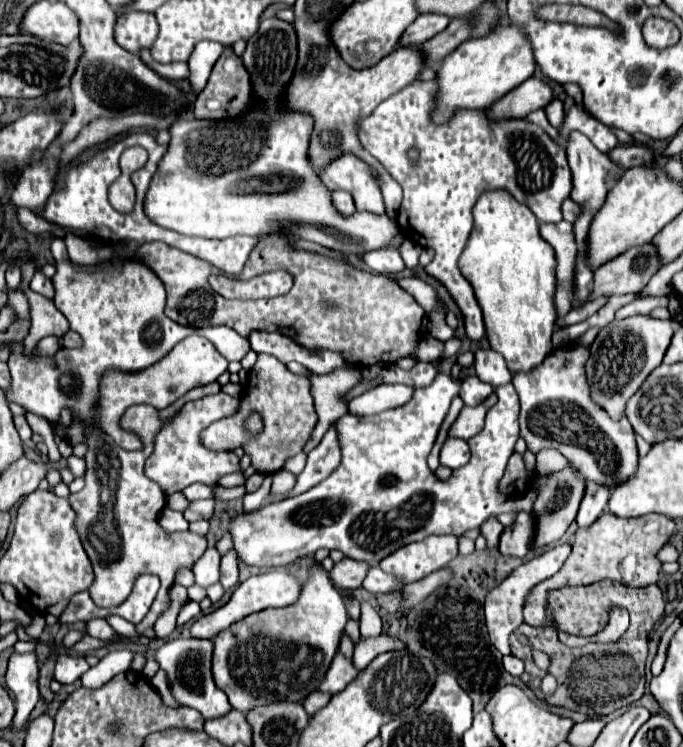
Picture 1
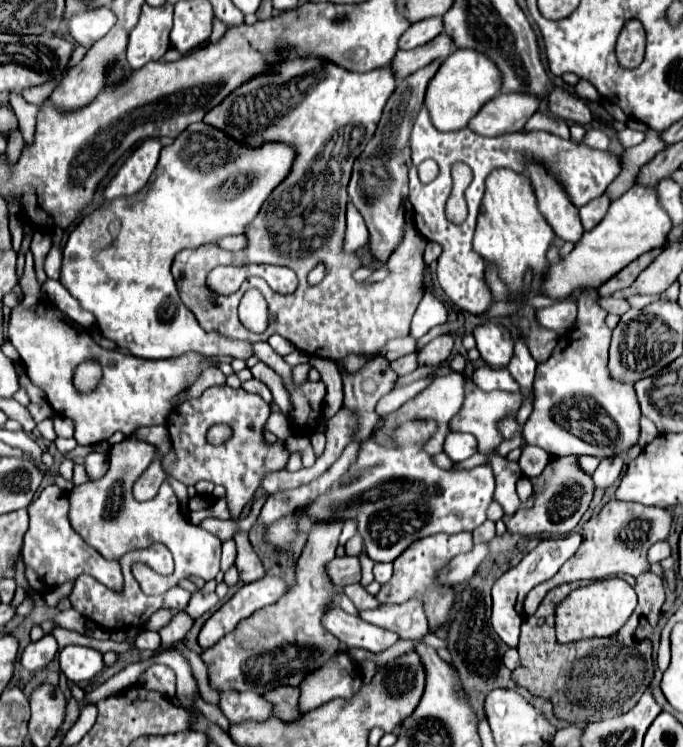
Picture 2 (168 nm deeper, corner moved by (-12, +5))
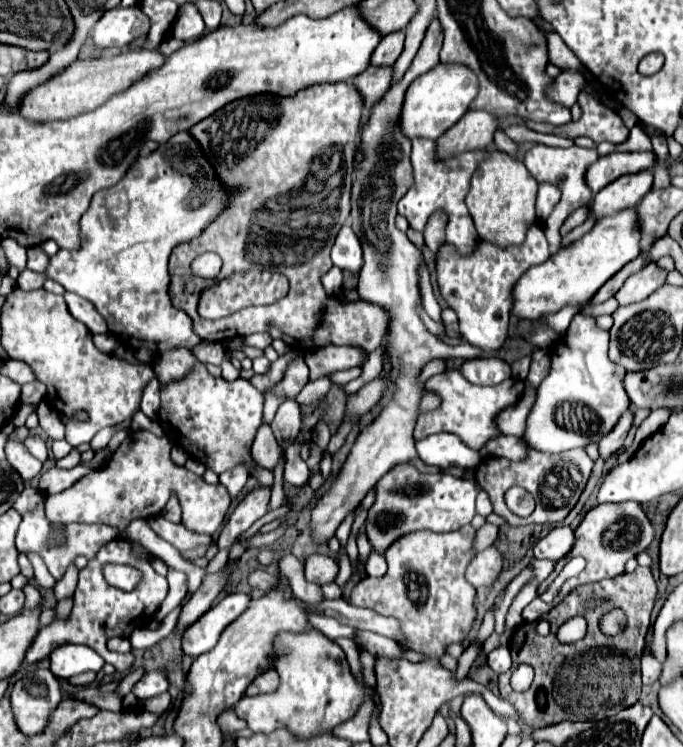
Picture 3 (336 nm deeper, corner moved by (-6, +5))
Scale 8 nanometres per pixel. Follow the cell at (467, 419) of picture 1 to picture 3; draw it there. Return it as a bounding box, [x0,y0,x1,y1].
[414,369,522,451]

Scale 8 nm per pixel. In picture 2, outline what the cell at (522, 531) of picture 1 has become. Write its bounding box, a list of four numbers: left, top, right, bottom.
[502,457,594,535]

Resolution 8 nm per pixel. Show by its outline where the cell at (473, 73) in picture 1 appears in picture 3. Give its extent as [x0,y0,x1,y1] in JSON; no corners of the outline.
[400,63,478,141]

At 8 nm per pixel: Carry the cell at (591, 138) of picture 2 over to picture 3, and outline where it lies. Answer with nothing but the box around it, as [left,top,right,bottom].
[524,145,598,255]

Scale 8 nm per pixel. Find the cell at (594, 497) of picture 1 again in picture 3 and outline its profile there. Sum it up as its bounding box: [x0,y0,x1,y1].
[598,409,632,461]

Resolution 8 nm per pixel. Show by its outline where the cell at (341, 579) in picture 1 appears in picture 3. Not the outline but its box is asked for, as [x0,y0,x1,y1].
[304,553,338,585]

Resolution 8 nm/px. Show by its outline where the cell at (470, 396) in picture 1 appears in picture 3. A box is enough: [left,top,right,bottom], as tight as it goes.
[460,357,510,385]

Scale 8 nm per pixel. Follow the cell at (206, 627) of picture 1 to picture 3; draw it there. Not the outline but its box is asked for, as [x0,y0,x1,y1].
[182,593,252,657]

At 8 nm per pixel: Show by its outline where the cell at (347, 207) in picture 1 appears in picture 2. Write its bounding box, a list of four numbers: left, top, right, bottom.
[344,203,368,253]

